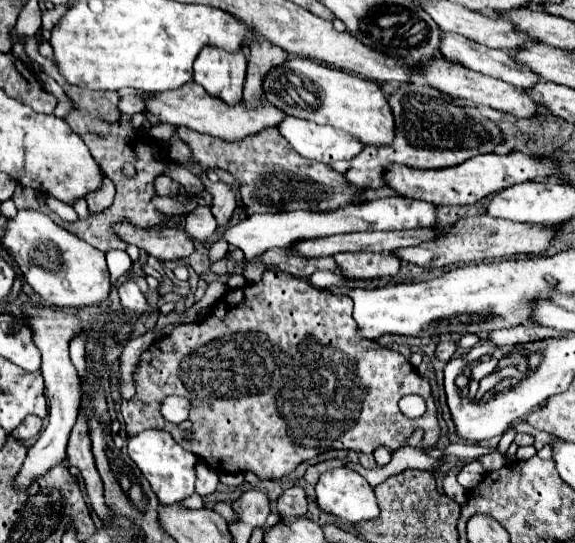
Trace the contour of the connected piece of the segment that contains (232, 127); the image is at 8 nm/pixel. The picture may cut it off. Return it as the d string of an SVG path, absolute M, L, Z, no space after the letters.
M195 81L185 83L179 91L157 93L153 99L145 99L145 103L147 103L147 111L157 115L163 123L171 123L171 125L177 125L177 127L185 125L185 127L189 127L193 131L223 139L227 143L237 143L237 141L243 141L245 137L261 133L267 127L277 127L285 117L283 111L279 111L277 107L267 103L265 99L257 107L247 107L243 99L239 103L235 103L235 105L227 105L219 97L209 95Z

